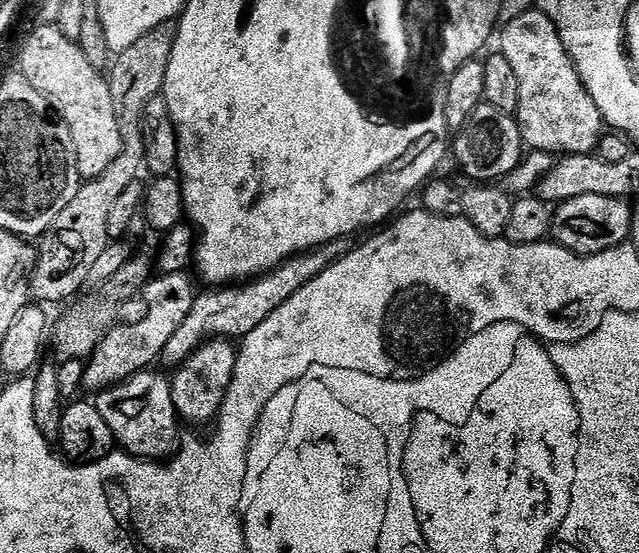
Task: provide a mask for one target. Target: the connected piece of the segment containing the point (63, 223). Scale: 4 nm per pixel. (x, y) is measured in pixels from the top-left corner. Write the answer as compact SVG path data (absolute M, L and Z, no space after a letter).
M161 23L156 29L148 29L138 34L135 45L118 50L117 56L110 62L106 78L109 99L113 99L113 111L117 117L117 127L120 128L121 151L105 167L105 171L84 180L83 186L62 202L53 223L43 232L42 237L38 238L35 267L29 278L29 293L36 302L66 302L87 285L89 267L93 267L94 260L109 244L107 224L111 221L111 212L114 211L119 196L138 179L139 172L144 172L141 122L145 103L163 92L165 71L169 71L169 55L175 42L176 26L167 24Z

